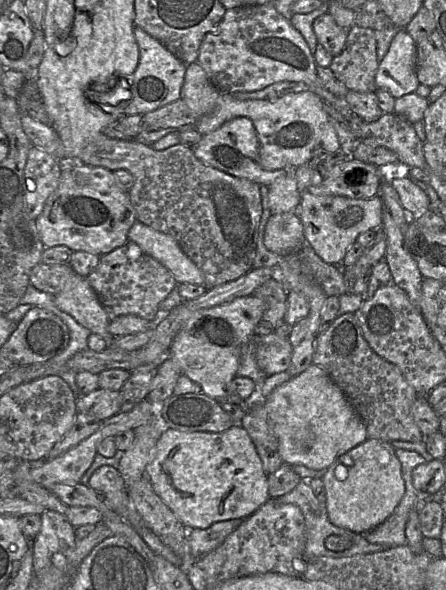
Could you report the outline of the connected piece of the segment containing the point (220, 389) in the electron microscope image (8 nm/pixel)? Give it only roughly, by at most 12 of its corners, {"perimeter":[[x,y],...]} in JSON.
{"perimeter":[[250,295],[194,311],[170,358],[201,393],[242,408],[243,347],[264,302]]}

